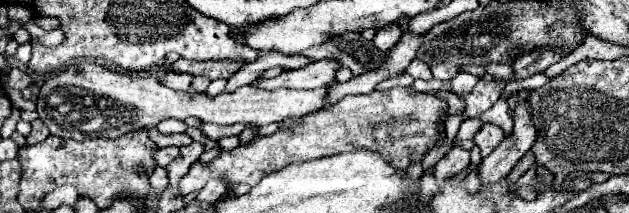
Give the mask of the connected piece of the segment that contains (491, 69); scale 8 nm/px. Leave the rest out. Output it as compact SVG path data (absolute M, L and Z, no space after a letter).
M482 64L484 72L496 80L508 80L512 78L512 68L508 64Z

